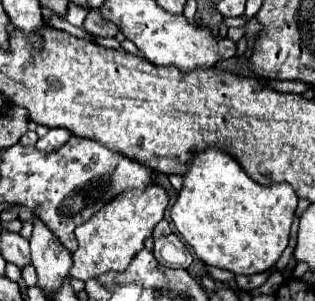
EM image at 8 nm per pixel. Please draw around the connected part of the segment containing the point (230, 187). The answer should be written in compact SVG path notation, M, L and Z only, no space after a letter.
M205 151L191 161L187 171L185 187L171 207L171 221L179 235L193 247L195 255L209 267L227 269L235 275L255 275L271 269L289 243L289 229L293 213L297 209L297 193L289 183L259 185L223 151Z

